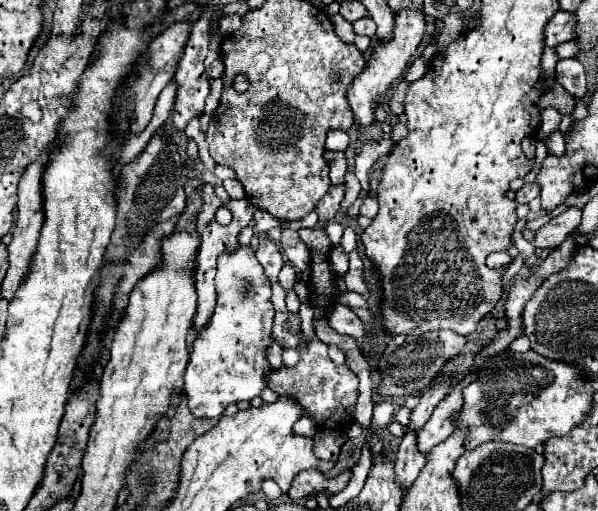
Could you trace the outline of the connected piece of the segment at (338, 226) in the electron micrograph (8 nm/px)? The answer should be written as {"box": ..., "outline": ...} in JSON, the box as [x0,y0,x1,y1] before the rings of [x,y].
{"box":[326,221,344,243],"outline":[[[330,221],[330,223],[326,223],[326,233],[328,233],[328,237],[330,237],[330,241],[332,243],[340,243],[340,239],[342,239],[342,231],[344,231],[344,225],[342,223],[338,223],[338,221]]]}

